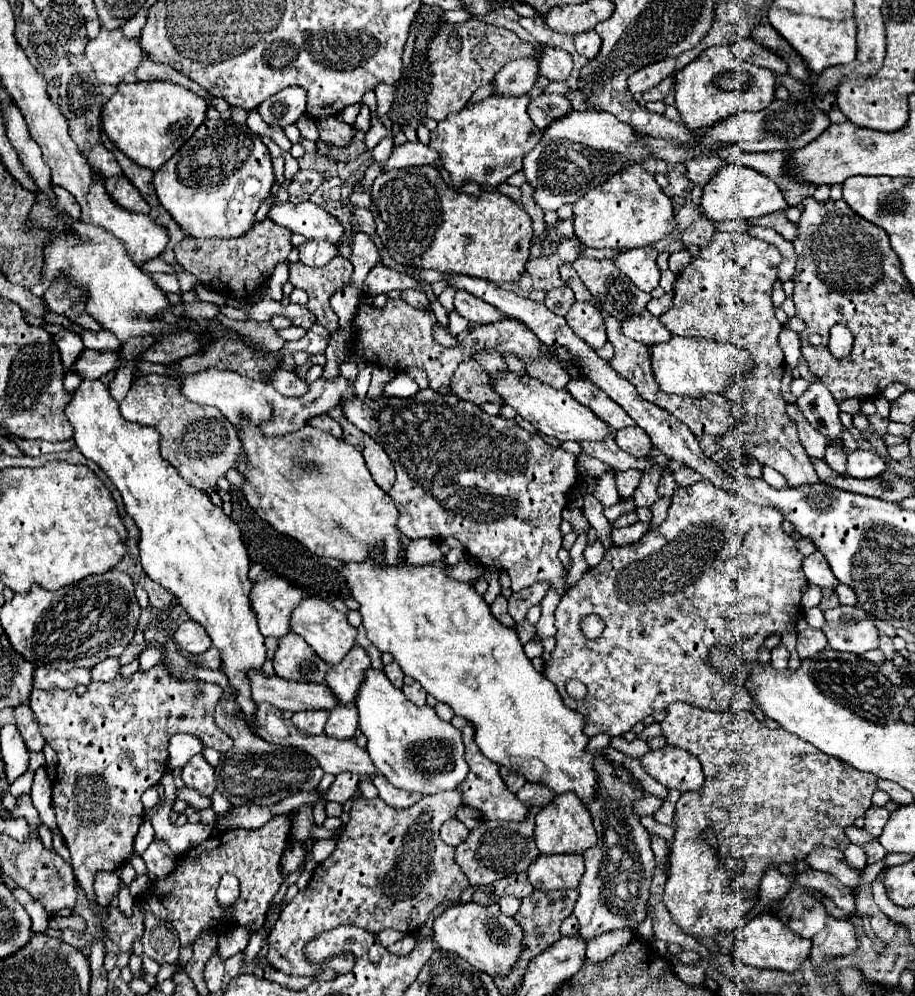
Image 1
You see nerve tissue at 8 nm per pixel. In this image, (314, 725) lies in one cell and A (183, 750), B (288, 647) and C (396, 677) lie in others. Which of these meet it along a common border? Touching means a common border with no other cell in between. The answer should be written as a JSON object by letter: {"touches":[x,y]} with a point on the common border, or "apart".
{"A":"apart","B":"apart","C":"apart"}

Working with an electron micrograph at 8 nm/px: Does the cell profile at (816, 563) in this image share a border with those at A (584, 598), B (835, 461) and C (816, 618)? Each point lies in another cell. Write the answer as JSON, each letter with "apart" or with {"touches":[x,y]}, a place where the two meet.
{"A":{"touches":[802,571]},"B":"apart","C":"apart"}

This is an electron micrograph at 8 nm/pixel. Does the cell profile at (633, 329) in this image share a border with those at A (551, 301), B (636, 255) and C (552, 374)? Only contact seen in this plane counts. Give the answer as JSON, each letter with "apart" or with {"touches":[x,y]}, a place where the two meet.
{"A":"apart","B":"apart","C":"apart"}

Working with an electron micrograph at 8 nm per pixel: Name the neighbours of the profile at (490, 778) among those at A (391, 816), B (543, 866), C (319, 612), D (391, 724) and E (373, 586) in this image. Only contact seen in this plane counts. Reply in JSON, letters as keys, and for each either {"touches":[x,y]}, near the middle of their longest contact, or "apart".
{"A":{"touches":[462,795]},"B":"apart","C":"apart","D":{"touches":[464,752]},"E":{"touches":[475,741]}}

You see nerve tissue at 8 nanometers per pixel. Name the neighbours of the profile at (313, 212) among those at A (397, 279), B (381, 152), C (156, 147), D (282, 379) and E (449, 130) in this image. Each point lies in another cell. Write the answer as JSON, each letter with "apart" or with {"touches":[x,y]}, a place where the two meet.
{"A":"apart","B":"apart","C":"apart","D":"apart","E":"apart"}

